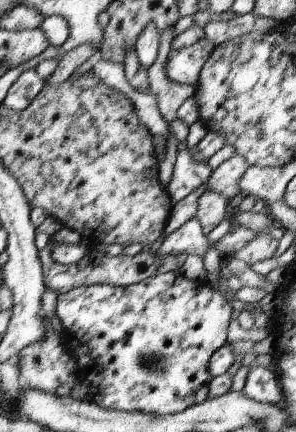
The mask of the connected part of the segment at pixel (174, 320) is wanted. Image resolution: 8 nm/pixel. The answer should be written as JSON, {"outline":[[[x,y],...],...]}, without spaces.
{"outline":[[[181,270],[175,272],[165,272],[165,274],[157,274],[149,280],[143,280],[139,284],[131,284],[131,286],[111,286],[111,284],[93,284],[93,286],[79,286],[73,288],[65,294],[57,294],[57,306],[55,306],[55,316],[61,324],[61,336],[65,346],[69,348],[71,356],[75,358],[75,362],[79,360],[79,370],[95,370],[95,380],[91,380],[91,388],[95,390],[93,396],[87,396],[87,400],[95,402],[99,408],[105,410],[117,410],[117,412],[139,412],[145,416],[173,416],[179,414],[191,406],[197,406],[201,402],[205,402],[209,398],[209,382],[213,380],[213,376],[209,374],[209,360],[213,356],[215,350],[219,350],[225,344],[225,336],[227,336],[227,324],[231,322],[231,318],[235,316],[233,308],[229,308],[227,300],[211,290],[207,280],[187,280],[183,276]]]}

